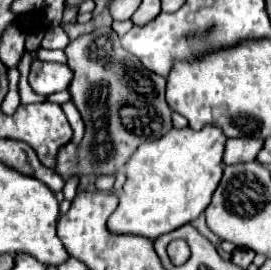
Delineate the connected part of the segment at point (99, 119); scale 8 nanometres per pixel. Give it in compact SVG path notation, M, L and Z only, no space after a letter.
M95 28L69 42L67 66L73 70L69 84L71 102L83 116L85 136L79 146L67 144L57 156L57 172L67 182L71 176L117 174L137 146L165 136L171 128L171 108L165 102L167 80L147 70L133 54L125 52L113 28Z

